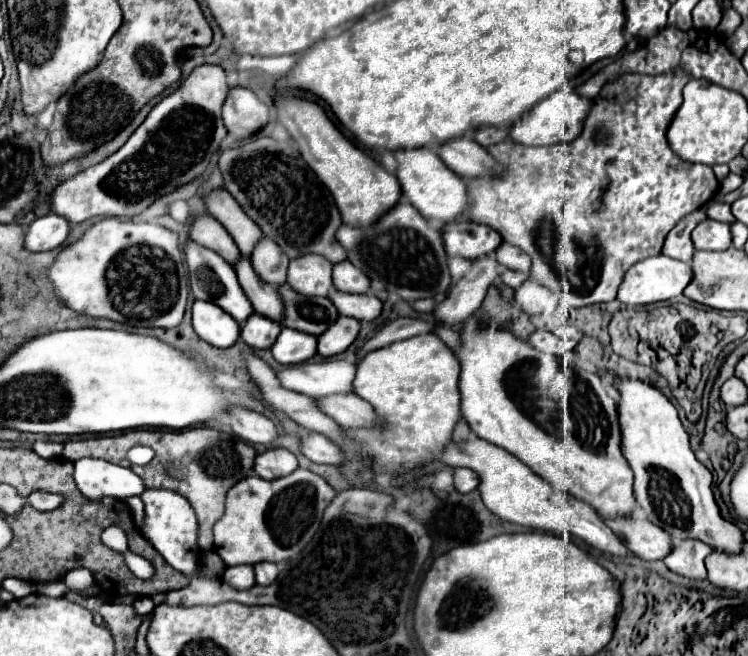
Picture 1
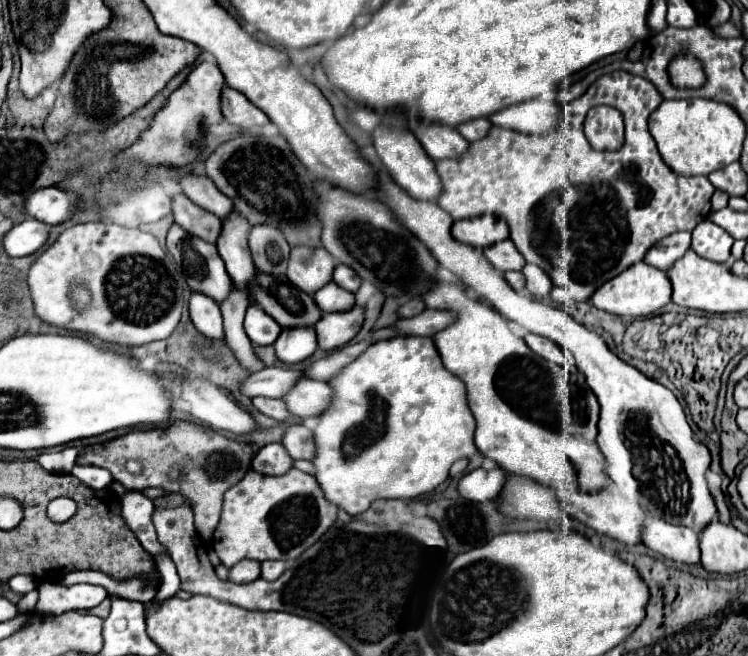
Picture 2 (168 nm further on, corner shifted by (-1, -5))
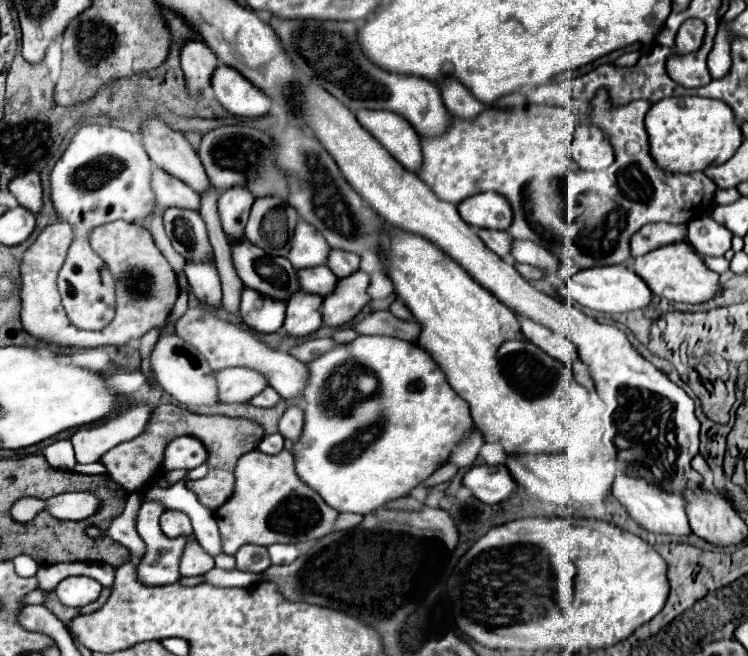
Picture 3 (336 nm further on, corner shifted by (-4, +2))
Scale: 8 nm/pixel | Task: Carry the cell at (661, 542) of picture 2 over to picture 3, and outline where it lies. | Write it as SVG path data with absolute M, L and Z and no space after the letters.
M618 474L612 484L612 494L620 500L620 504L628 510L628 514L646 530L650 532L660 532L660 534L676 534L676 536L686 536L690 534L690 526L686 520L686 508L684 508L684 498L678 496L676 492L668 492L666 488L658 484L650 484L646 478L640 476L624 476Z

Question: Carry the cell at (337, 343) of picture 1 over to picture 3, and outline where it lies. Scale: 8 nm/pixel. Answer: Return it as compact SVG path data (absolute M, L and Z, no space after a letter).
M362 270L350 274L348 278L340 278L336 282L336 288L332 294L324 298L322 304L322 316L328 326L342 326L350 322L362 306L370 302L370 296L366 292L370 284L370 276Z

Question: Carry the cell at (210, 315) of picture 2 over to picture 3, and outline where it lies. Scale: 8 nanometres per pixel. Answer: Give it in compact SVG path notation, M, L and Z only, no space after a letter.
M212 260L206 262L186 262L184 264L186 278L190 282L192 292L196 298L204 304L218 306L222 302L222 290L220 290L220 276Z

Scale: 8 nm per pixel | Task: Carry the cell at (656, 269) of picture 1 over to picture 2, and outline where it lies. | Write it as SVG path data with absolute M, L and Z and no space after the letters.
M635 263L627 271L623 271L623 275L617 275L615 279L603 283L603 287L599 287L599 291L595 291L595 295L591 297L591 303L597 309L603 309L607 313L645 317L645 315L651 315L653 311L661 309L663 305L667 305L671 301L671 291L673 291L673 287L671 287L671 279L669 279L667 271L655 269L647 263Z

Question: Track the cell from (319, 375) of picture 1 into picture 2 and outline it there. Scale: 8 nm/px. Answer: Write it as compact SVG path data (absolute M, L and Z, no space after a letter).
M265 367L257 373L251 373L241 383L241 393L247 397L285 397L305 377L303 371L283 369L283 367Z

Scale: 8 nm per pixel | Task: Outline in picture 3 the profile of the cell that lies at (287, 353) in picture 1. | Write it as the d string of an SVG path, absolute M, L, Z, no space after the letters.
M294 292L288 300L288 310L286 310L286 320L284 320L284 330L290 336L308 336L316 332L322 324L322 296L314 296L308 292Z

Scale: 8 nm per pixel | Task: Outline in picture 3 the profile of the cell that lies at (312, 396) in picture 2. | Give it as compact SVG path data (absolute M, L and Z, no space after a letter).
M188 306L184 316L178 318L178 322L176 322L176 334L182 340L194 344L194 348L198 348L198 352L202 352L202 356L206 356L212 370L222 370L222 368L230 368L230 366L252 368L252 370L260 372L282 398L296 398L298 394L302 394L302 388L306 384L306 364L302 364L300 360L294 360L294 356L290 356L286 352L266 346L264 342L260 342L254 336L254 332L218 318L210 308Z

